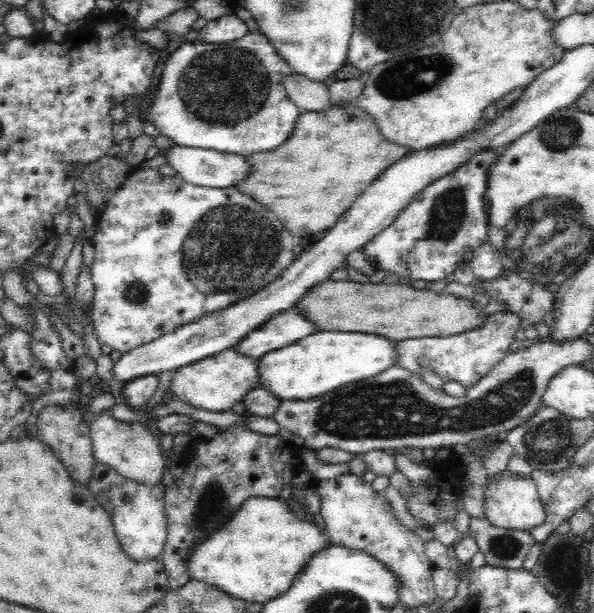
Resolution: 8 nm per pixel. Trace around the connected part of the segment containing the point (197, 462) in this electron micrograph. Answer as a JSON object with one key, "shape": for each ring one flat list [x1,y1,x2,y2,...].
{"shape":[[245,419,243,422,237,423,237,427,231,427,223,433,219,433,209,443,191,445,191,453,195,457,189,457,187,463,183,465,183,477,179,481,175,481,173,487,166,489,164,496,168,523,166,543,160,561,171,590,175,590,190,581,190,573,186,564,195,544,205,540,220,526,225,525,242,508,247,499,253,497,277,498,285,485,291,485,291,479,297,473,295,467,288,467,285,463,286,454,283,440,278,435,259,435,245,426]]}

